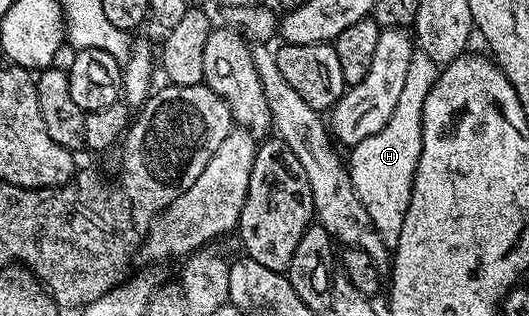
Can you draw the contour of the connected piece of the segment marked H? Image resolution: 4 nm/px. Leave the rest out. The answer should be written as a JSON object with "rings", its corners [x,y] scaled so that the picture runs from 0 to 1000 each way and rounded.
{"rings":[[[794,152],[783,155],[754,320],[747,329],[747,354],[739,354],[739,380],[732,380],[732,392],[724,392],[709,430],[694,430],[694,443],[658,478],[656,535],[664,582],[686,658],[694,658],[694,684],[709,734],[716,734],[735,785],[749,782],[754,734],[762,734],[762,696],[769,684],[784,544],[800,468],[800,329],[807,316],[807,291],[815,291],[826,263],[828,231],[830,199],[815,190],[815,177],[807,177]]]}

